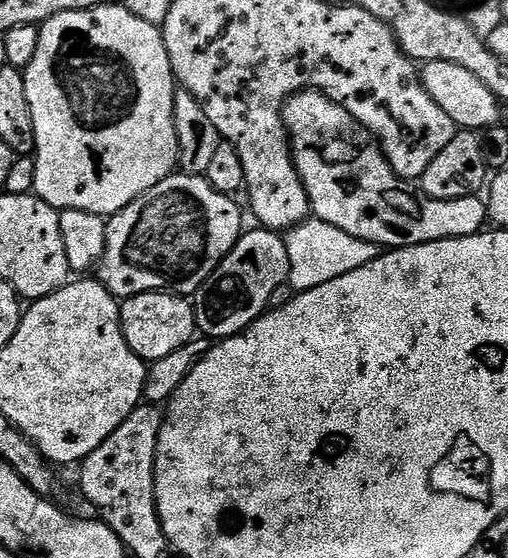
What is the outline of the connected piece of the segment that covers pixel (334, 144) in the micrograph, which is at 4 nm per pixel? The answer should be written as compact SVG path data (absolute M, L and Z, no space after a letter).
M307 90L290 97L281 110L291 161L305 188L311 213L319 220L393 250L424 242L474 236L487 223L486 202L475 194L455 200L431 200L399 178L386 163L369 132L339 104Z

